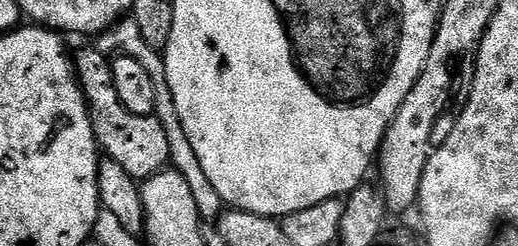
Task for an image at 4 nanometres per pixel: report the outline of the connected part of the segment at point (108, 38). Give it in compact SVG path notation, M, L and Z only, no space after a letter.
M124 17L112 26L111 30L102 32L97 36L96 46L98 51L107 55L123 53L140 61L144 65L144 69L151 74L152 79L157 81L156 117L164 125L164 133L168 133L170 158L176 164L177 170L181 171L182 176L188 181L188 187L192 189L192 195L196 197L199 216L206 221L217 220L224 210L224 204L220 193L216 193L208 173L204 173L204 169L200 165L200 157L196 157L196 149L192 149L192 141L188 141L188 133L184 133L180 113L176 113L176 101L172 97L171 87L167 82L165 56L144 39L144 35L142 35L140 27L133 17Z

